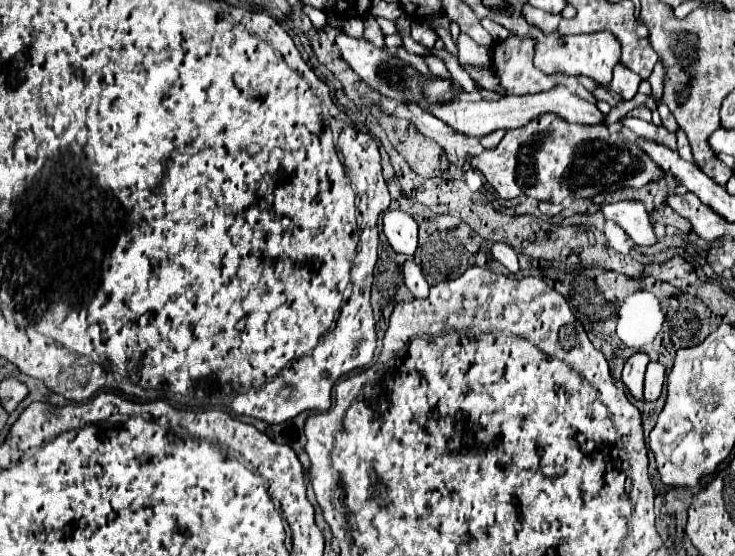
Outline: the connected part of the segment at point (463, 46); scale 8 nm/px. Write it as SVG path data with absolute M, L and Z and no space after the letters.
M460 33L458 37L458 63L460 65L472 65L472 67L482 67L482 69L492 69L492 59L490 59L490 47L480 47L470 35Z

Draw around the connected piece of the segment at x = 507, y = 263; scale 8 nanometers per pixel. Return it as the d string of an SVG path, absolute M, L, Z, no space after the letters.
M494 243L492 257L498 263L502 263L504 267L508 267L510 273L518 273L518 269L520 269L518 267L518 255L516 255L516 251L510 245L506 245L506 243Z

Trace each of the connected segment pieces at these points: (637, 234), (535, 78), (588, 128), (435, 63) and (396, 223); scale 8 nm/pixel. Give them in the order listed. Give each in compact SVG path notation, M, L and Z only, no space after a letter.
M618 201L618 203L610 203L602 207L602 213L606 219L614 221L616 225L620 225L630 239L636 245L648 247L658 243L658 237L654 233L652 221L648 217L648 211L644 209L642 203L636 201Z
M510 35L506 41L494 47L494 73L500 77L500 85L506 87L508 95L526 95L550 91L562 73L544 75L532 65L534 43Z
M542 115L526 127L510 129L498 147L470 155L468 163L478 169L502 199L518 195L538 201L562 203L574 197L596 197L622 187L640 189L666 173L636 143L628 143L606 125L570 125L556 115Z
M430 55L428 57L423 57L423 60L435 76L442 78L451 78L450 72L446 68L443 61L439 58Z
M386 211L382 215L384 235L396 253L412 257L418 249L418 223L402 211Z

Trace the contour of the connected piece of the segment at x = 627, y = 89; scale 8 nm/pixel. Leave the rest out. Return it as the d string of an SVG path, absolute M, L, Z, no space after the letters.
M616 65L614 67L614 79L612 79L612 83L610 83L610 87L616 91L616 93L620 93L624 99L632 99L636 93L638 93L638 85L640 85L640 77L634 73L634 71L630 71L628 67L624 67L624 65Z

